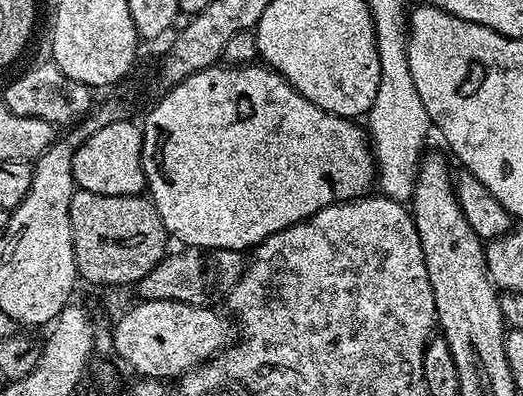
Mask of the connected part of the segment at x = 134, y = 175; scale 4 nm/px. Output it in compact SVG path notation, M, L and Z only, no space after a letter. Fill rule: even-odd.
M131 119L108 123L101 131L96 131L79 147L73 156L73 180L77 189L95 191L99 195L141 195L146 192L145 172L141 158L141 130Z

